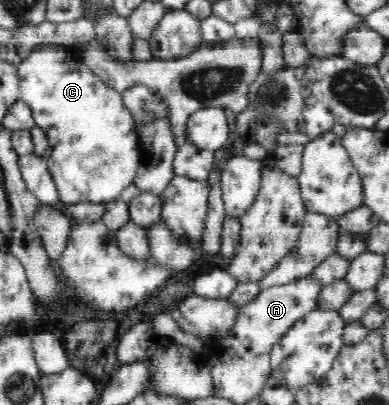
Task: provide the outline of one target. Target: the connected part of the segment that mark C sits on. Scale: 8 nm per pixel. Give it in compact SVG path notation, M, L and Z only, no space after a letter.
M58 48L32 51L16 70L21 100L32 108L36 127L41 128L50 141L49 148L41 157L48 166L59 203L64 207L109 203L134 184L140 165L140 151L131 115L125 110L120 94L103 86L79 60L71 58L71 62L67 62L67 54L59 52Z

